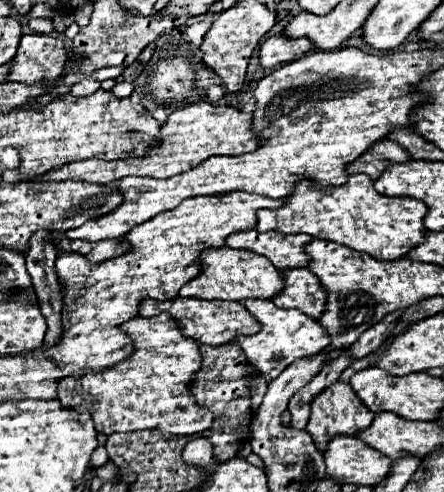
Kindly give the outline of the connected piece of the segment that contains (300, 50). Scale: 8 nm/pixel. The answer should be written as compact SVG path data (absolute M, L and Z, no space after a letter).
M284 35L270 37L260 47L260 65L264 69L274 69L276 65L284 65L298 59L300 55L308 53L312 47L314 45L306 37L302 39L286 39Z

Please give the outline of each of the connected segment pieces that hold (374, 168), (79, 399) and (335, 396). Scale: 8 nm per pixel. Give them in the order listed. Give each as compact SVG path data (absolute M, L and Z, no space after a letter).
M386 139L386 143L376 143L372 149L368 149L362 157L358 157L354 163L348 165L348 173L366 173L370 175L370 179L378 179L378 175L382 175L382 171L386 171L386 167L392 167L394 163L406 163L410 161L410 155L406 153L406 149L402 145L398 145L396 141Z
M166 313L158 317L136 317L122 325L134 337L134 353L118 367L90 371L78 379L66 377L58 385L58 399L64 407L90 407L98 433L160 429L174 435L196 435L210 429L214 415L202 409L190 391L190 383L202 367L198 343L182 335L178 321Z
M334 383L312 401L312 415L306 431L312 435L316 447L320 451L326 451L326 443L330 443L330 435L358 435L360 431L370 427L372 421L374 421L374 413L370 413L368 407L362 407L350 383Z

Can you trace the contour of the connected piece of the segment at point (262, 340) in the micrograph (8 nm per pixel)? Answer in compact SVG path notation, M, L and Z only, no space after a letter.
M248 299L246 309L260 321L262 331L250 337L242 335L238 337L238 343L244 349L248 361L266 377L266 381L276 379L296 359L314 357L330 345L330 333L298 309L278 309L272 301L258 299Z

